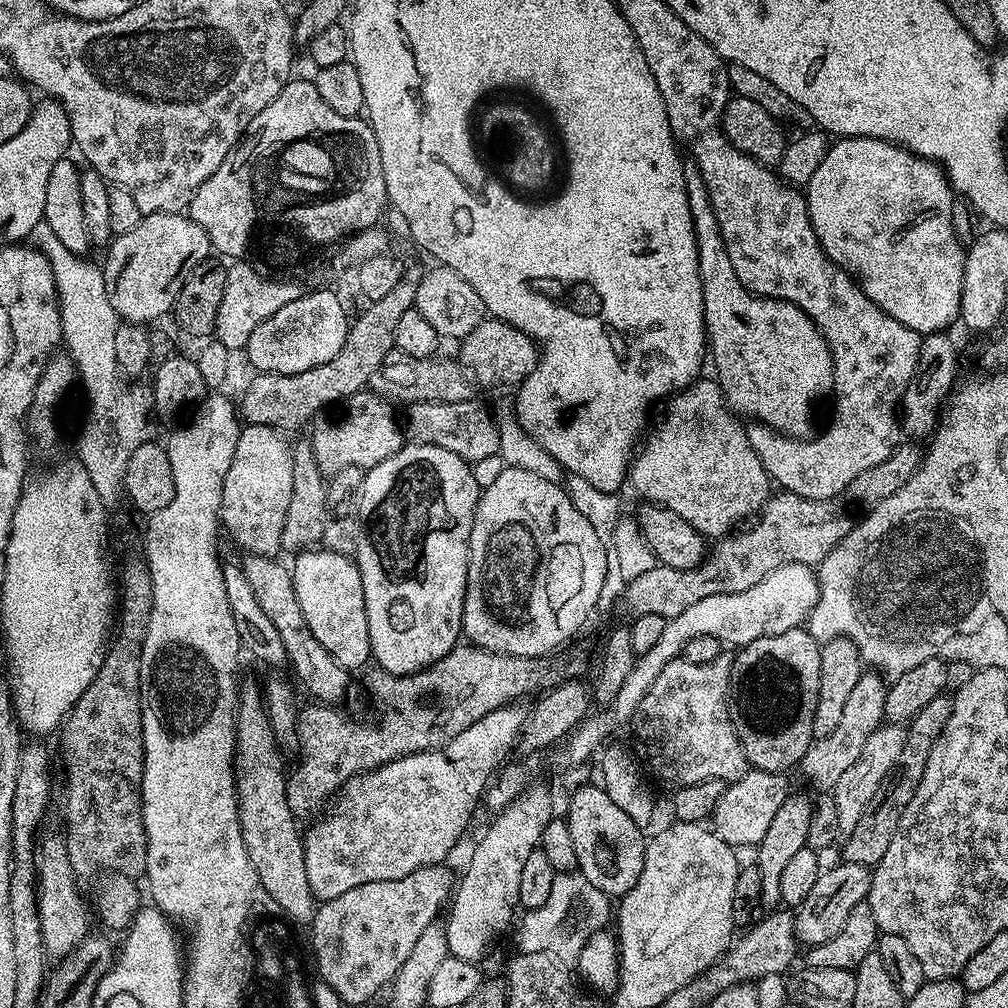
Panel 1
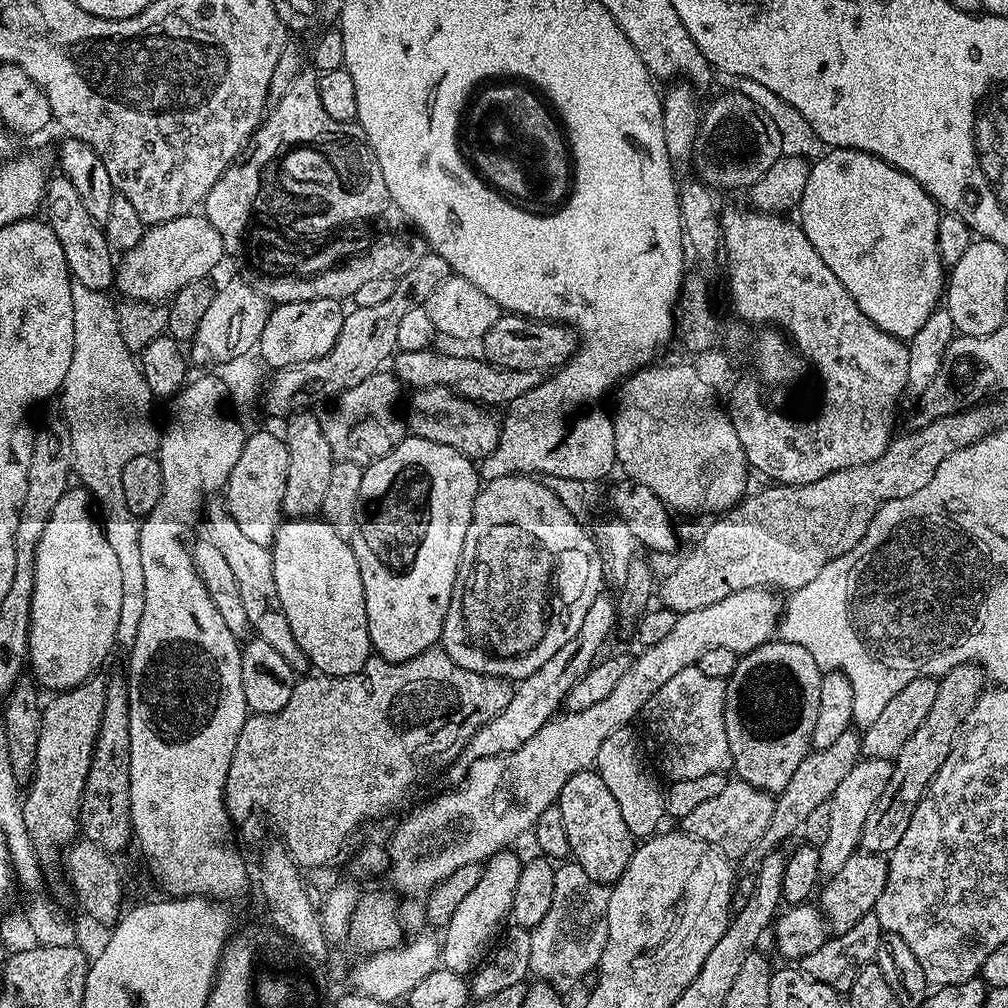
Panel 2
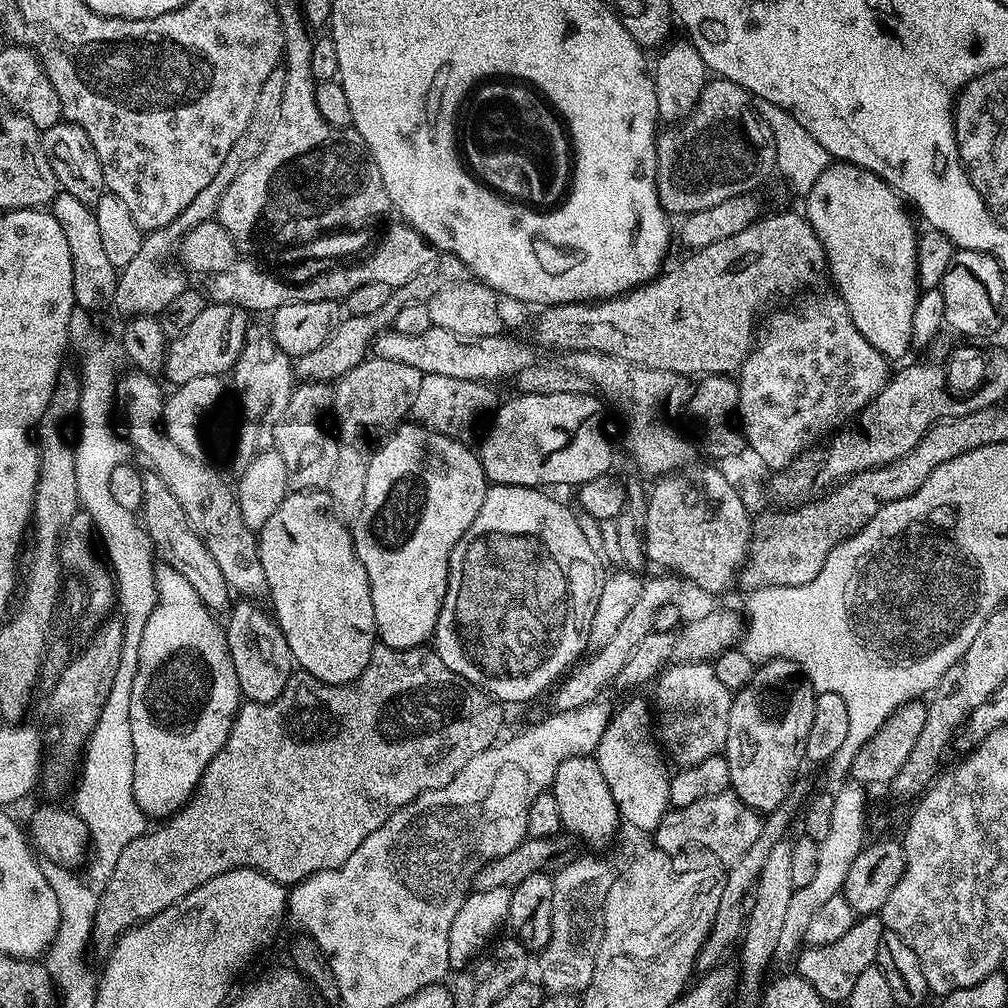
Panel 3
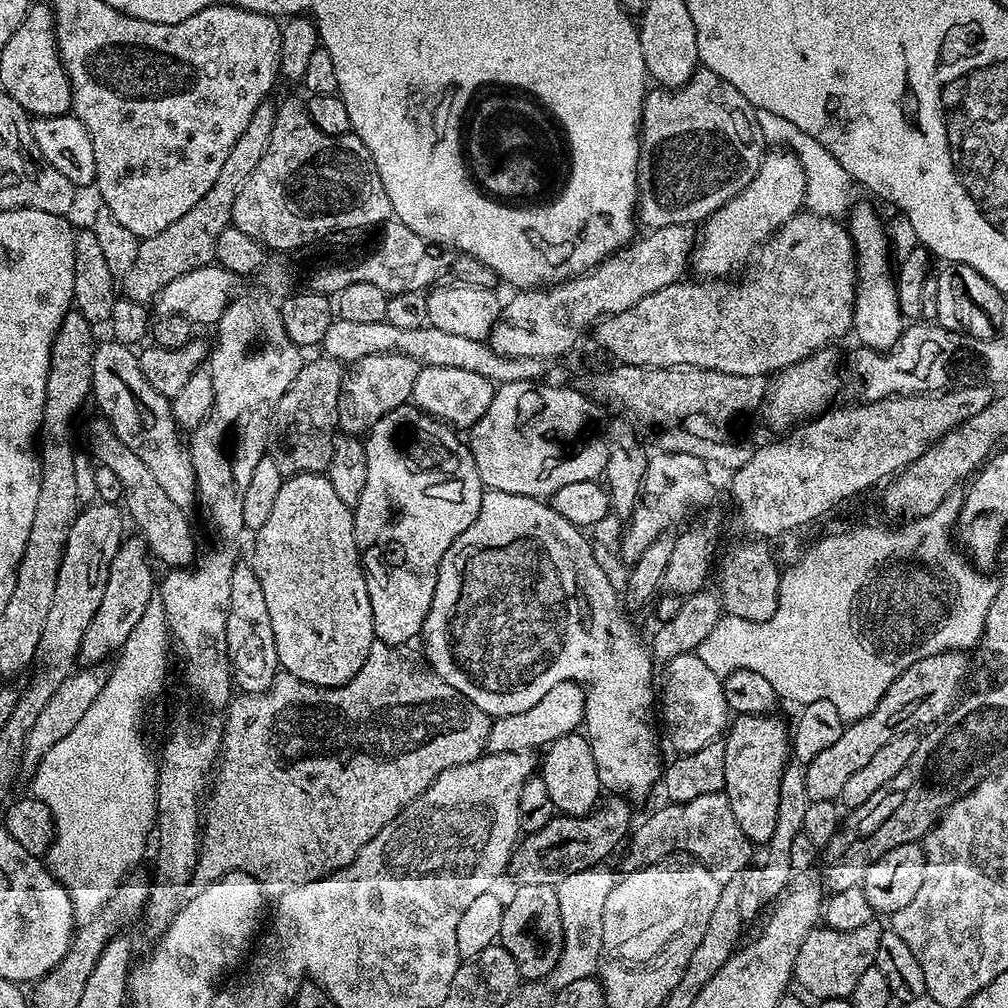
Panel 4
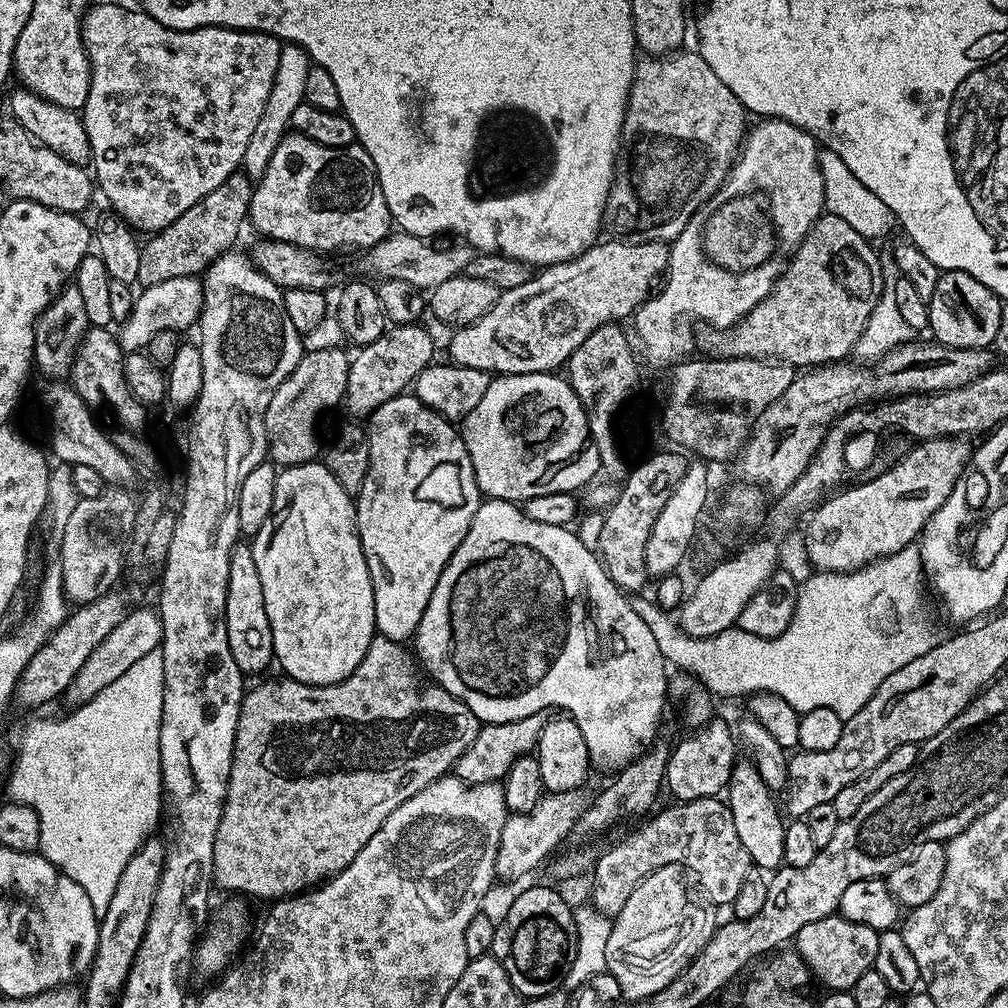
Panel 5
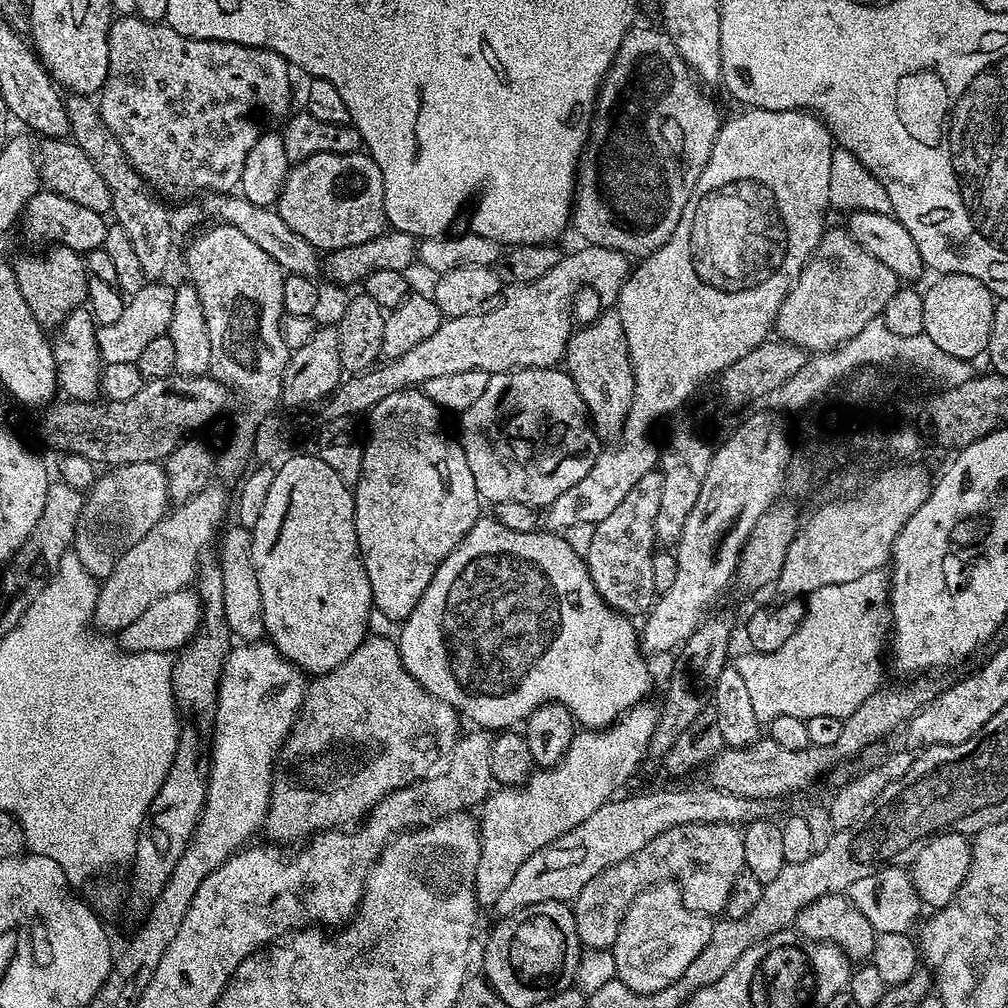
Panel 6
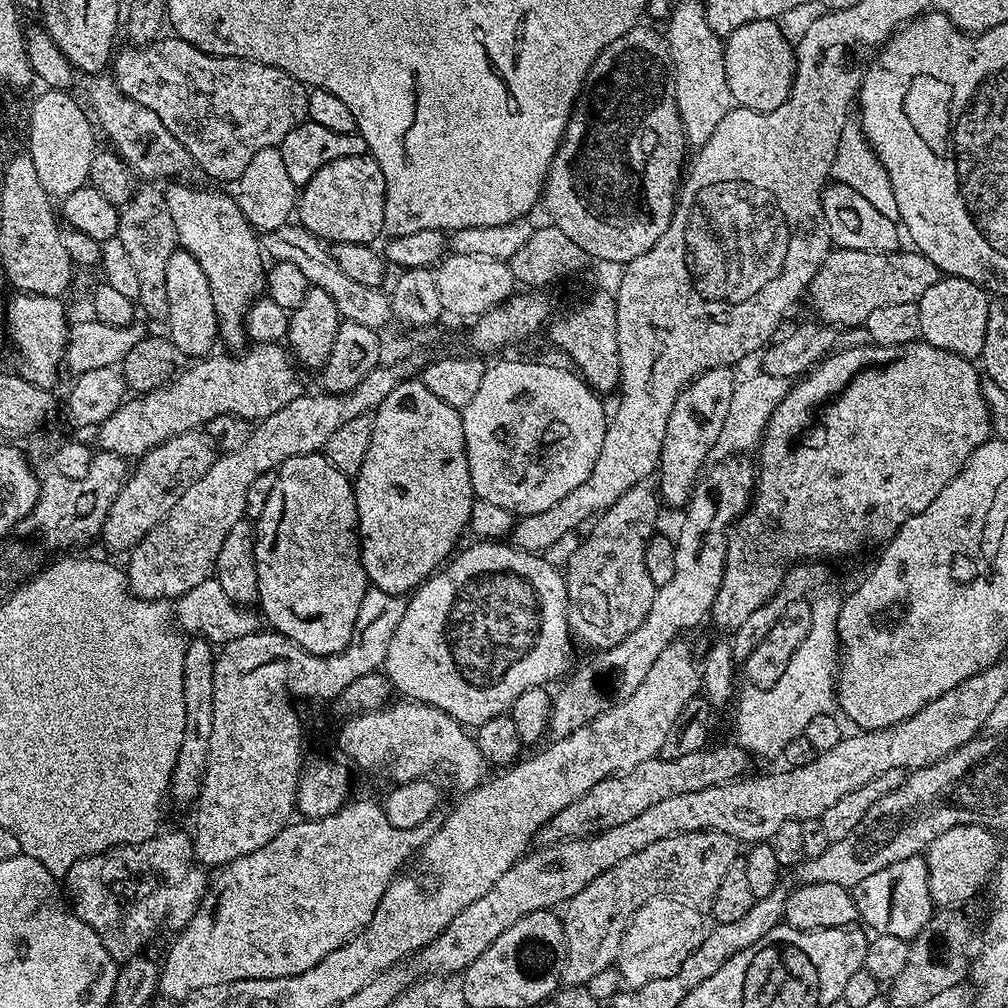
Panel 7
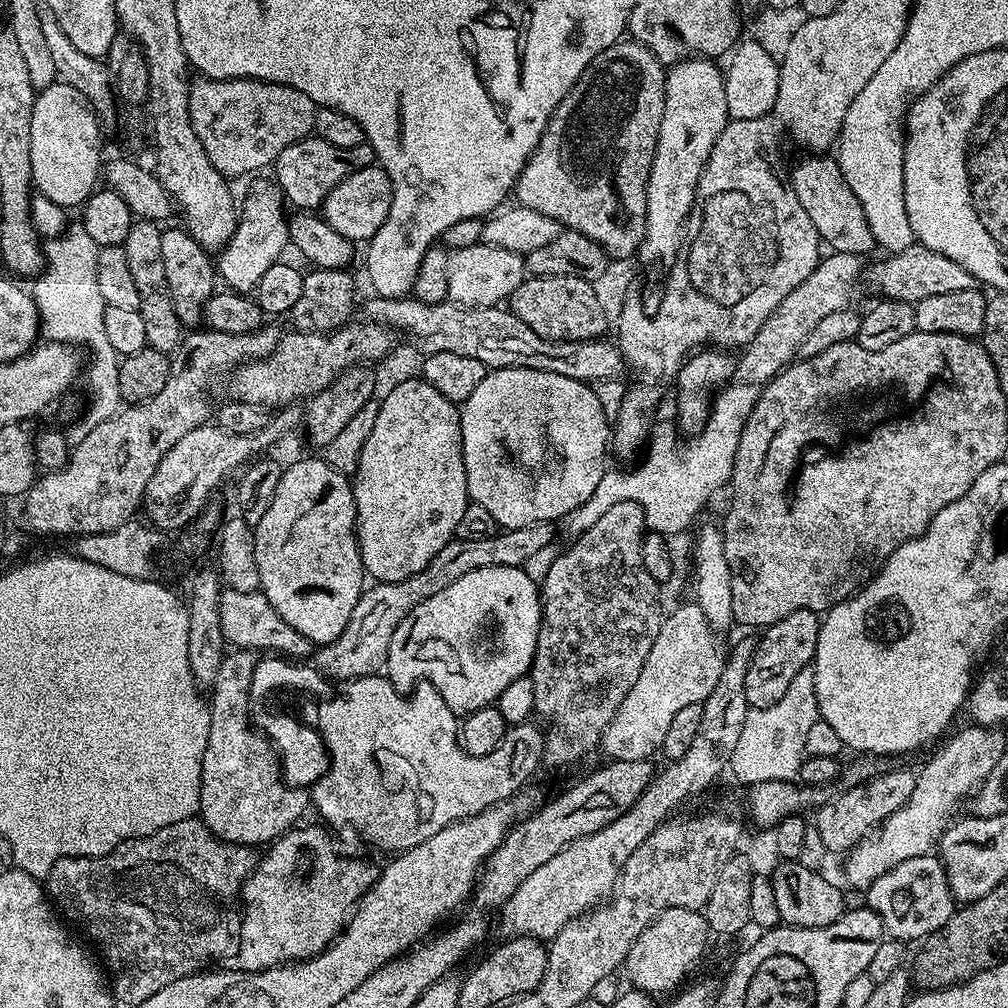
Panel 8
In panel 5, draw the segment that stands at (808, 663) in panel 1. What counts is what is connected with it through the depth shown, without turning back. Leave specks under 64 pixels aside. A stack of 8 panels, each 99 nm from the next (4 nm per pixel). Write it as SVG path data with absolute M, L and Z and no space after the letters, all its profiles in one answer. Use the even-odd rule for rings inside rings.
M741 759L732 768L732 777L726 789L726 803L730 814L734 814L734 827L746 854L750 854L753 865L761 870L776 870L784 864L785 817L772 796L768 784L762 778L751 759ZM777 808L777 809L776 809ZM781 816L781 817L780 817ZM784 819L784 820L783 820Z

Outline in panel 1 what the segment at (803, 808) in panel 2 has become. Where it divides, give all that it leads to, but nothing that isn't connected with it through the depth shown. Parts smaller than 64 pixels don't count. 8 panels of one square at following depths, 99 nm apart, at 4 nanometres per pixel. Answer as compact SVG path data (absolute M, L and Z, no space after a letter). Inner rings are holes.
M875 670L861 671L857 684L852 693L848 695L846 706L842 710L838 726L830 734L813 739L812 745L806 750L798 765L801 772L816 788L821 788L824 794L831 793L838 778L858 762L858 754L866 747L866 738L874 734L880 725L885 723L884 703L888 693L888 684L885 677Z

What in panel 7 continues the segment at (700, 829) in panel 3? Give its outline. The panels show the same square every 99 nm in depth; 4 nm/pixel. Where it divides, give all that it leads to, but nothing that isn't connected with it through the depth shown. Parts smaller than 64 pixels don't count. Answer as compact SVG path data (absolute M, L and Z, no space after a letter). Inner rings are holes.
M721 832L674 834L670 838L662 838L662 842L653 842L652 845L646 846L646 850L638 850L638 854L630 854L630 858L622 858L622 862L618 862L618 866L610 866L610 870L598 874L598 878L594 878L594 882L590 882L582 890L578 890L578 894L574 894L574 898L567 901L566 907L563 909L565 912L562 912L564 929L566 930L566 954L568 955L567 960L564 961L563 983L568 986L586 986L590 982L590 978L594 978L594 974L602 974L602 970L613 967L619 961L622 938L624 937L624 931L628 929L628 923L634 918L636 911L650 898L655 896L679 896L701 910L711 909L714 898L718 894L718 886L722 886L722 878L726 878L726 870L730 870L730 866L734 866L734 862L741 855L740 848L742 852L741 841L735 840L730 834L722 834Z

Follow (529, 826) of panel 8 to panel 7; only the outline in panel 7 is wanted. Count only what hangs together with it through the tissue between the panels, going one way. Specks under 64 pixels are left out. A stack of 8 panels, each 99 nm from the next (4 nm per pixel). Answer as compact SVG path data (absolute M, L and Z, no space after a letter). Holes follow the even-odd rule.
M739 743L720 744L698 750L694 754L685 754L683 758L669 760L647 760L634 766L619 776L611 776L598 786L592 786L578 802L572 802L566 810L560 810L546 826L540 829L538 837L541 845L559 844L569 838L587 838L595 833L604 832L608 828L620 826L630 818L638 818L650 806L662 802L662 798L674 798L674 794L690 794L690 790L706 790L710 786L730 784L745 775L750 753Z

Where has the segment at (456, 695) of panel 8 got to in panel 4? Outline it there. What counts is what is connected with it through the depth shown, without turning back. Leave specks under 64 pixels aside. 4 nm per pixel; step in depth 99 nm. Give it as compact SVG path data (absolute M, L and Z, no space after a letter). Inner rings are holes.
M485 491L482 498L482 506L478 510L478 518L474 518L474 522L470 522L470 526L466 526L466 530L462 530L460 537L453 542L450 550L446 550L446 554L440 563L438 570L438 586L434 590L434 602L430 602L430 610L426 614L426 622L422 633L422 651L427 659L428 664L435 672L446 682L450 682L450 686L454 686L454 690L458 690L458 694L462 694L466 698L470 698L470 702L474 702L474 706L478 706L478 710L482 710L487 716L499 718L506 714L518 714L521 710L530 710L530 706L534 706L534 702L540 701L552 687L558 686L558 682L570 682L575 680L576 683L584 685L586 689L586 714L584 715L583 727L586 729L588 740L592 744L594 750L594 762L598 766L598 778L600 779L601 789L607 790L609 793L627 798L629 801L644 800L652 792L652 787L659 785L662 780L662 763L660 764L660 740L658 735L658 716L654 709L658 704L657 689L652 689L652 664L654 665L654 657L650 651L649 645L640 641L638 633L632 629L632 624L628 620L620 620L620 602L616 598L616 588L612 585L609 573L602 567L598 566L598 562L592 553L592 544L587 540L585 533L581 529L575 528L570 522L566 522L566 518L562 518L562 514L558 514L552 508L551 503L545 502L543 499L534 496L523 496L522 494L506 494L505 492Z

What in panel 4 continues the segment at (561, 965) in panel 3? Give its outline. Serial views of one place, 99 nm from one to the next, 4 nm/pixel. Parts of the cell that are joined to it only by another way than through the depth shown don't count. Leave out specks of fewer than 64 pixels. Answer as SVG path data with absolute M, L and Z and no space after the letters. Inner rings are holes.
M597 866L590 870L578 870L578 874L570 874L570 878L562 878L562 882L555 885L558 910L562 914L564 945L558 966L554 966L550 977L553 989L570 986L570 982L578 982L578 978L597 975L602 954L602 913L606 907L606 898L610 898L610 890L616 881L617 877L612 876L608 866Z

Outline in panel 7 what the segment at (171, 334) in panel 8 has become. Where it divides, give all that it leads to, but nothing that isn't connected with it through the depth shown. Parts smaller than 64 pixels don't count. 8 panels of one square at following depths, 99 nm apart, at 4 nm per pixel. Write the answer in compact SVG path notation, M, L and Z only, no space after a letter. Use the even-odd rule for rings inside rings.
M144 186L141 190L133 191L132 197L120 208L120 221L116 235L126 249L126 255L130 257L136 277L138 277L138 308L152 320L167 321L170 302L166 299L166 265L170 262L170 254L178 250L176 243L176 231L174 230L174 218L170 218L170 210L166 206L166 198L163 191L156 186Z

